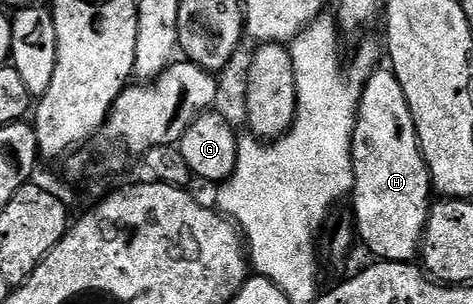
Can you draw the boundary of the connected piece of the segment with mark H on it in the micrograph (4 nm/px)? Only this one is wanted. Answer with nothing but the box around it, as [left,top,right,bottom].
[351,68,433,262]

